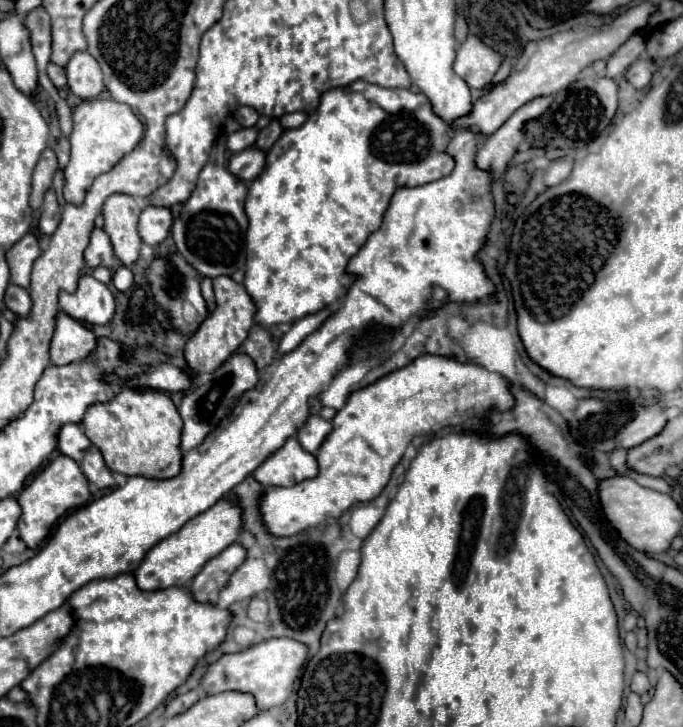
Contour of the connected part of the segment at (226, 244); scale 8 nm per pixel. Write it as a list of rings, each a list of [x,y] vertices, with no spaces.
[[[221,136],[209,156],[209,162],[199,174],[199,184],[191,192],[189,200],[181,208],[181,216],[173,222],[171,236],[179,254],[201,274],[201,276],[231,276],[235,270],[245,266],[245,196],[247,186],[225,168],[225,136]]]

